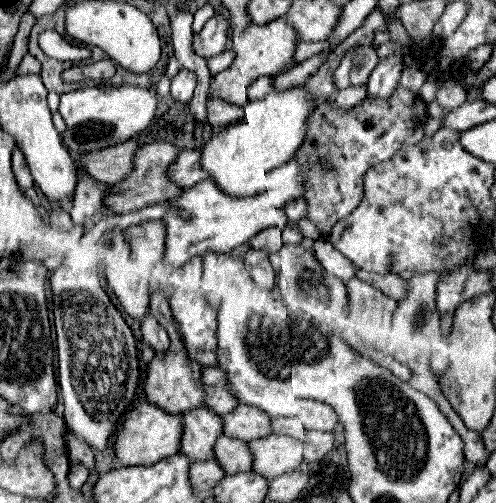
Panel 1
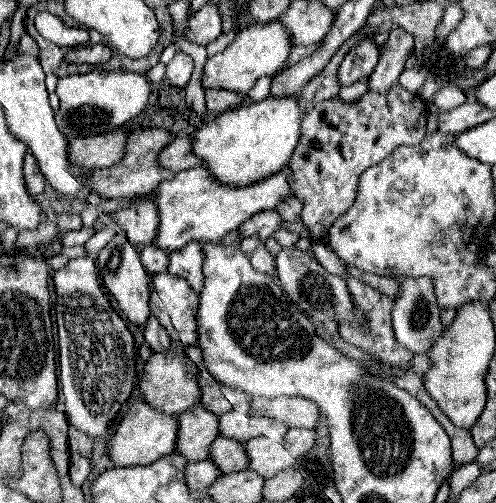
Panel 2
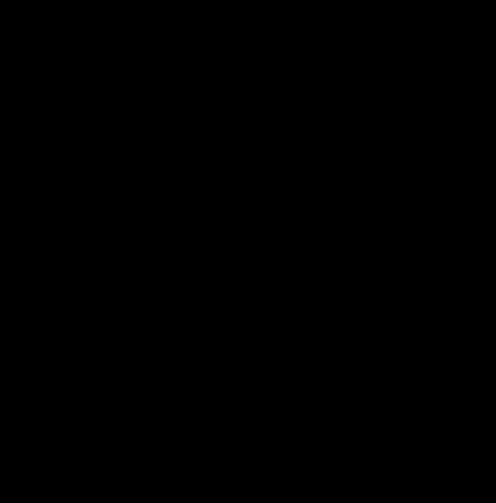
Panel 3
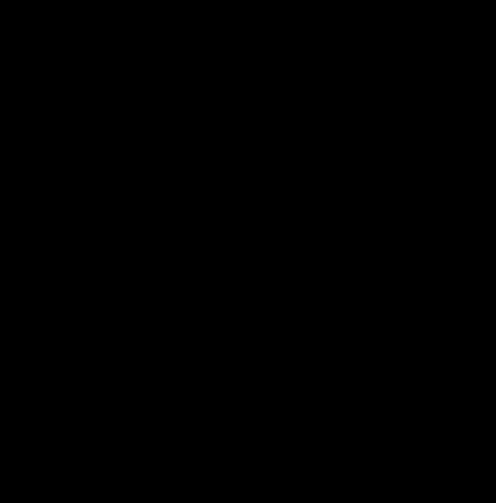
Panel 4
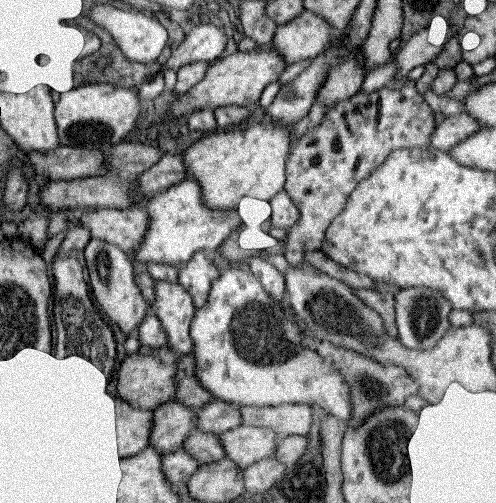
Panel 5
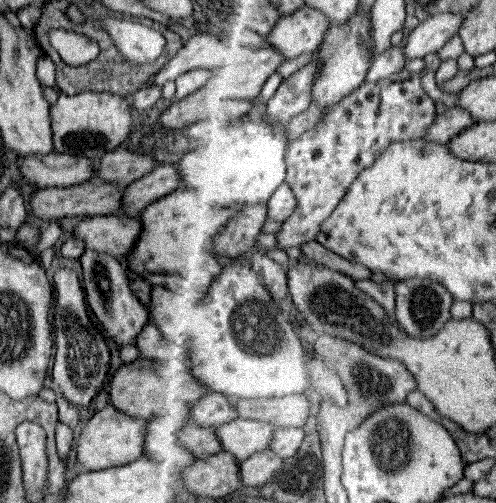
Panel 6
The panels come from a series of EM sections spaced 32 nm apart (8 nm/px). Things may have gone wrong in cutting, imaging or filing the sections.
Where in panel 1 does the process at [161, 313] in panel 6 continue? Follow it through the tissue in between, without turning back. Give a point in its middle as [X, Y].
[199, 323]

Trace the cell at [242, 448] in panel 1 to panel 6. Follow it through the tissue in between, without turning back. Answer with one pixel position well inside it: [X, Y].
[202, 442]

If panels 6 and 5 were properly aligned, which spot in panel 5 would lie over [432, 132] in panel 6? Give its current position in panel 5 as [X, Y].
[431, 139]

